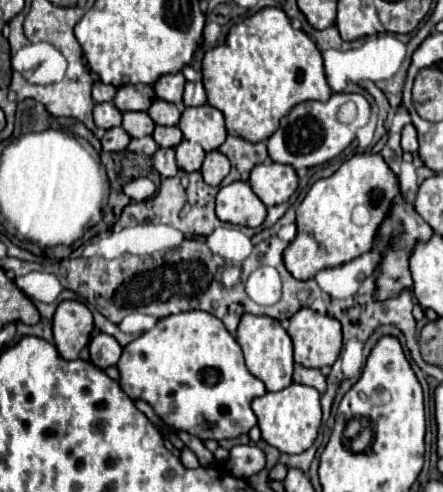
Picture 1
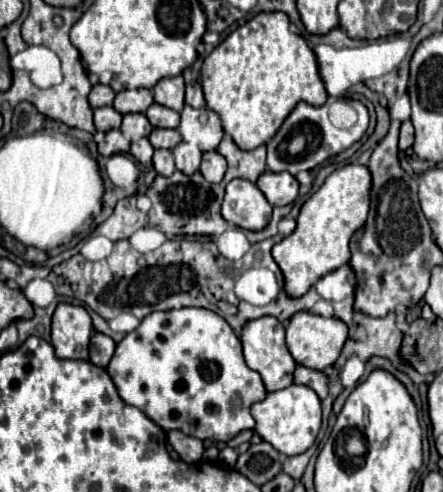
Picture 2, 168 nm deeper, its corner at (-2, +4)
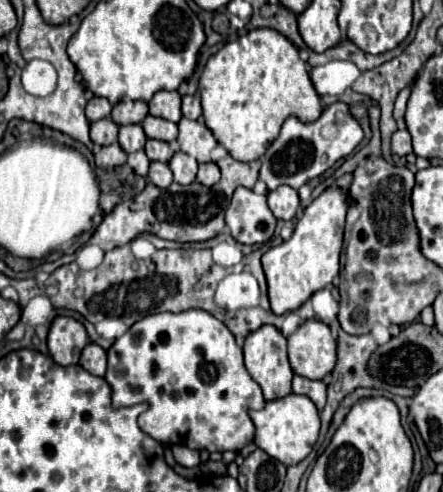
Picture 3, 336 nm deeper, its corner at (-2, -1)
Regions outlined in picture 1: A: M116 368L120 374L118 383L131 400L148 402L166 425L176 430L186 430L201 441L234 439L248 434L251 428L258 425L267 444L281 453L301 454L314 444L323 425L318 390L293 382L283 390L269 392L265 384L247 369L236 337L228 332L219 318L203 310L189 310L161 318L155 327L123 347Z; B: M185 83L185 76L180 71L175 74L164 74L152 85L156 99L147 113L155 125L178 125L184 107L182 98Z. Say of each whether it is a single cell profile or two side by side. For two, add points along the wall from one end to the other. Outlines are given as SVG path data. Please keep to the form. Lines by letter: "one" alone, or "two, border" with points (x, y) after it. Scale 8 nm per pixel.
A: two, border (267, 391), (250, 403), (258, 424)
B: two, border (156, 98), (171, 101), (181, 108)

